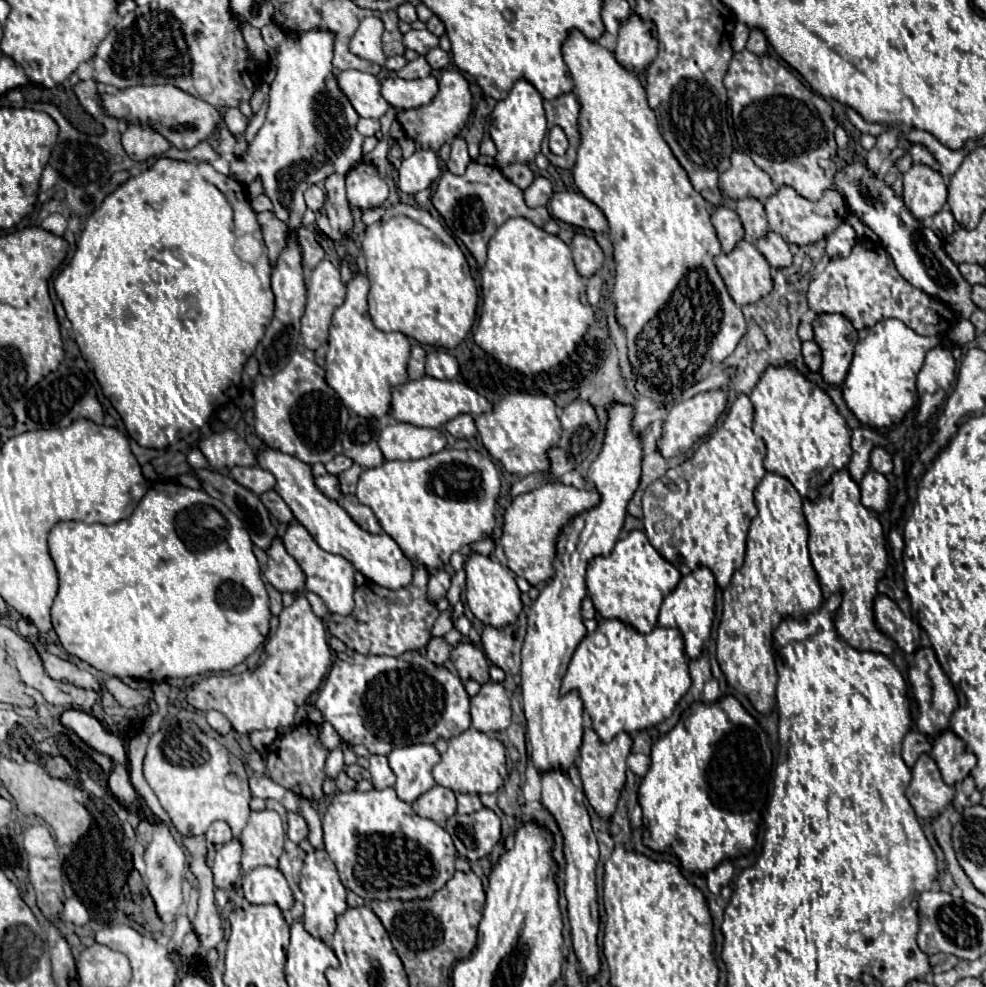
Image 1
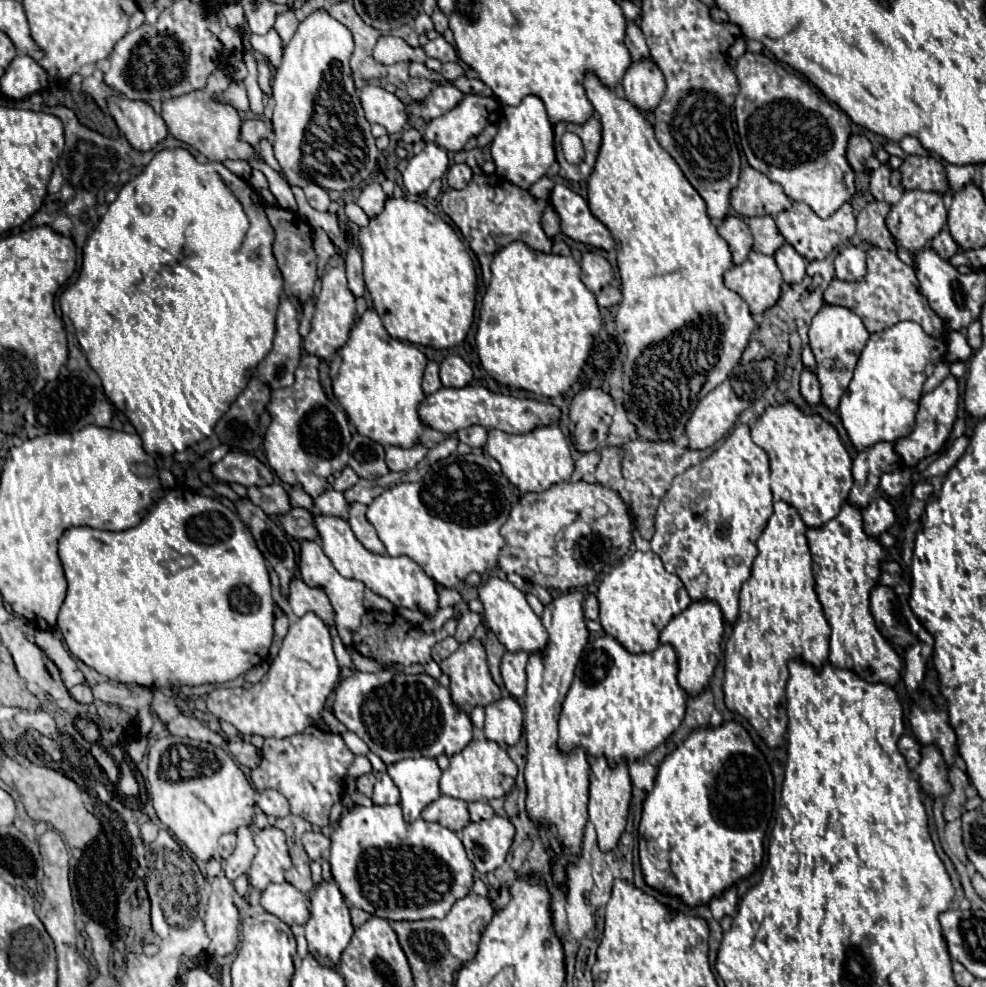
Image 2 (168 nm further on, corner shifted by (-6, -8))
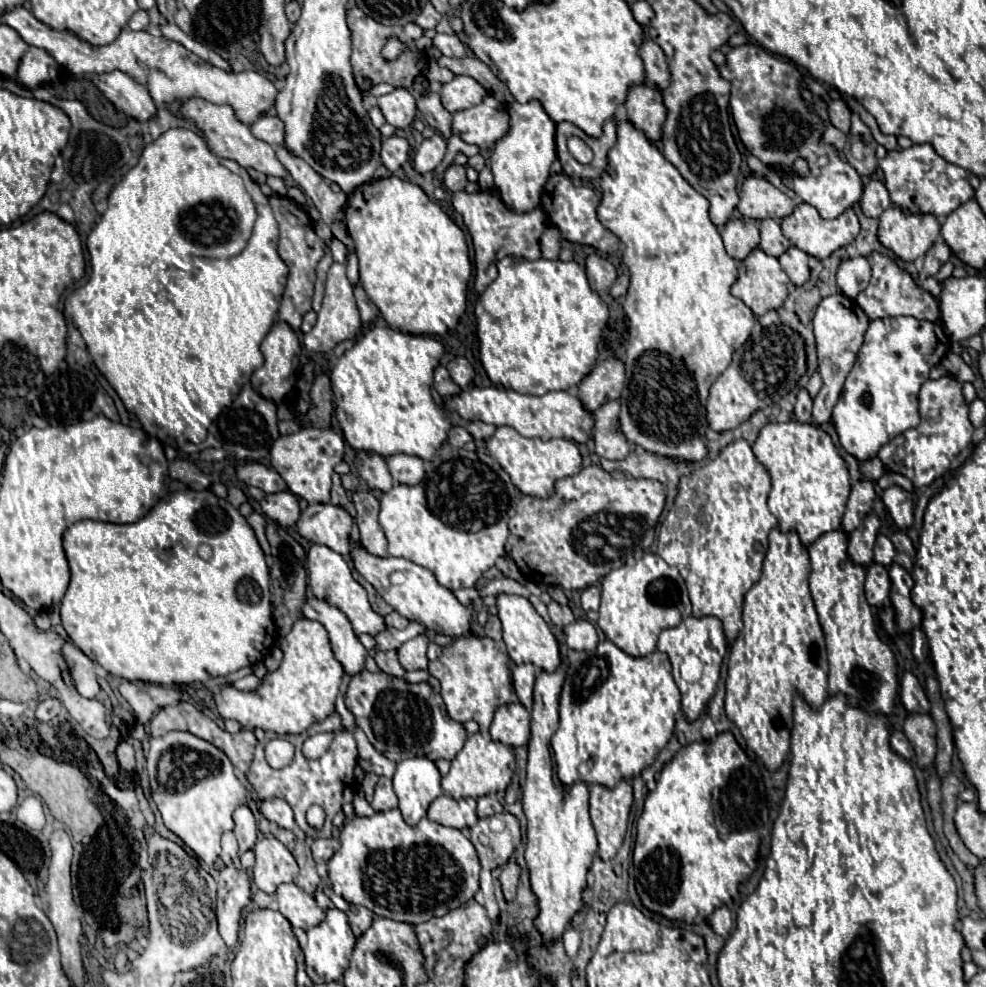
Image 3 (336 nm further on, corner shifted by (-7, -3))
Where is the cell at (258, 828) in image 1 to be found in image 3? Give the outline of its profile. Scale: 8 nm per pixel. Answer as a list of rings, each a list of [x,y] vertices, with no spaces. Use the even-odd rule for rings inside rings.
[[[261,835],[253,851],[255,851],[253,881],[267,895],[273,895],[277,885],[291,883],[297,877],[299,867],[293,855],[273,835]]]

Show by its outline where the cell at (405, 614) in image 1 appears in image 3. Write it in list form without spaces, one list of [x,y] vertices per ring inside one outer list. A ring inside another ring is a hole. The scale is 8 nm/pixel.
[[[417,635],[415,639],[409,639],[407,643],[403,643],[397,653],[399,653],[399,663],[403,665],[405,671],[413,671],[413,669],[427,669],[427,645],[429,639],[427,635]]]

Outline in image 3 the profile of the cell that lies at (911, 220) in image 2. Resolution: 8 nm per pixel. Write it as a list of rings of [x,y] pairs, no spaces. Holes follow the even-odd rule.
[[[893,205],[879,217],[879,241],[899,259],[915,261],[939,237],[941,225],[931,213],[905,213]]]

